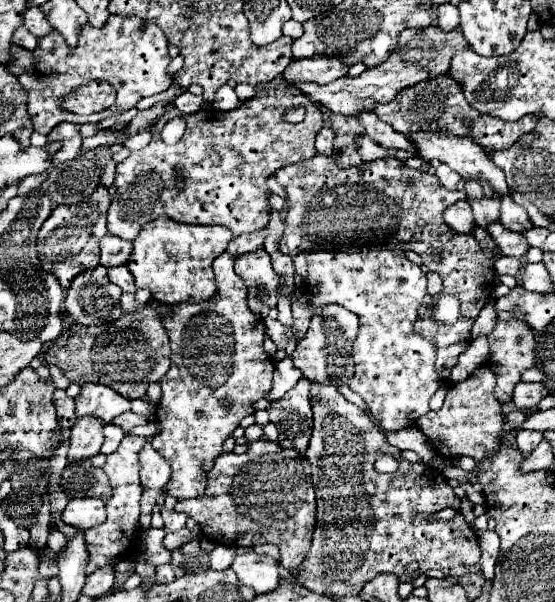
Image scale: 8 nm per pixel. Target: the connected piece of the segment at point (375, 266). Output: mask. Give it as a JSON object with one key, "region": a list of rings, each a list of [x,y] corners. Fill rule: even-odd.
{"region":[[[313,249],[313,251],[307,251],[307,267],[309,267],[309,275],[307,275],[307,281],[305,281],[305,293],[309,295],[309,313],[311,315],[317,315],[317,307],[323,307],[323,305],[341,305],[349,311],[353,311],[357,317],[359,317],[360,327],[353,343],[353,361],[355,361],[355,375],[349,383],[349,387],[359,393],[363,397],[363,401],[367,403],[371,415],[375,417],[375,421],[385,429],[385,431],[399,431],[399,429],[405,429],[405,427],[411,427],[415,425],[417,417],[425,415],[429,411],[429,399],[433,397],[433,393],[439,389],[439,379],[435,375],[435,347],[431,341],[423,341],[415,331],[413,331],[413,323],[417,321],[417,309],[421,307],[423,303],[423,297],[427,295],[427,279],[423,275],[423,271],[419,269],[419,265],[411,263],[403,251],[393,251],[393,249],[373,249],[373,251],[367,251],[367,253],[343,253],[343,251],[327,251],[327,249]]]}

